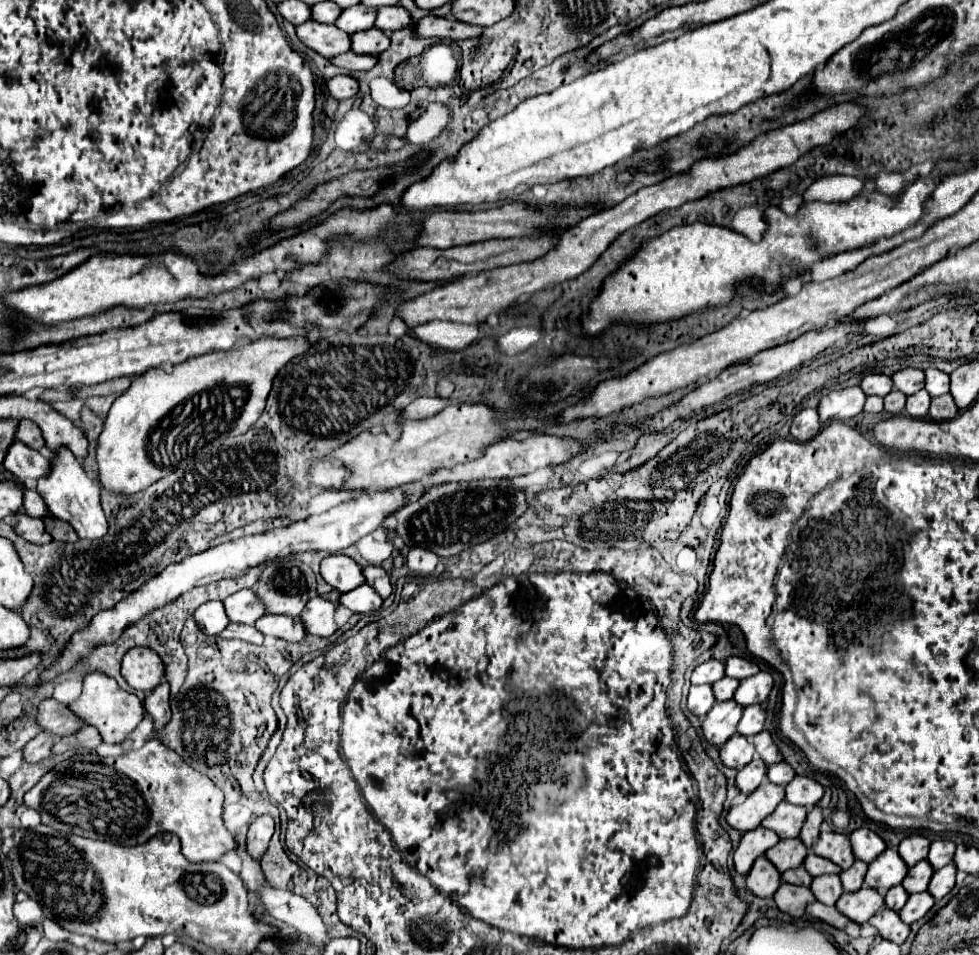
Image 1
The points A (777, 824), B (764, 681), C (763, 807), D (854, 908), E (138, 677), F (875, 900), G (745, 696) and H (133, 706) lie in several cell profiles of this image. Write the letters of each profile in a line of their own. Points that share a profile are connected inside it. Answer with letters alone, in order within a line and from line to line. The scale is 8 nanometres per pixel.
A
B G
C
D F
E
H

